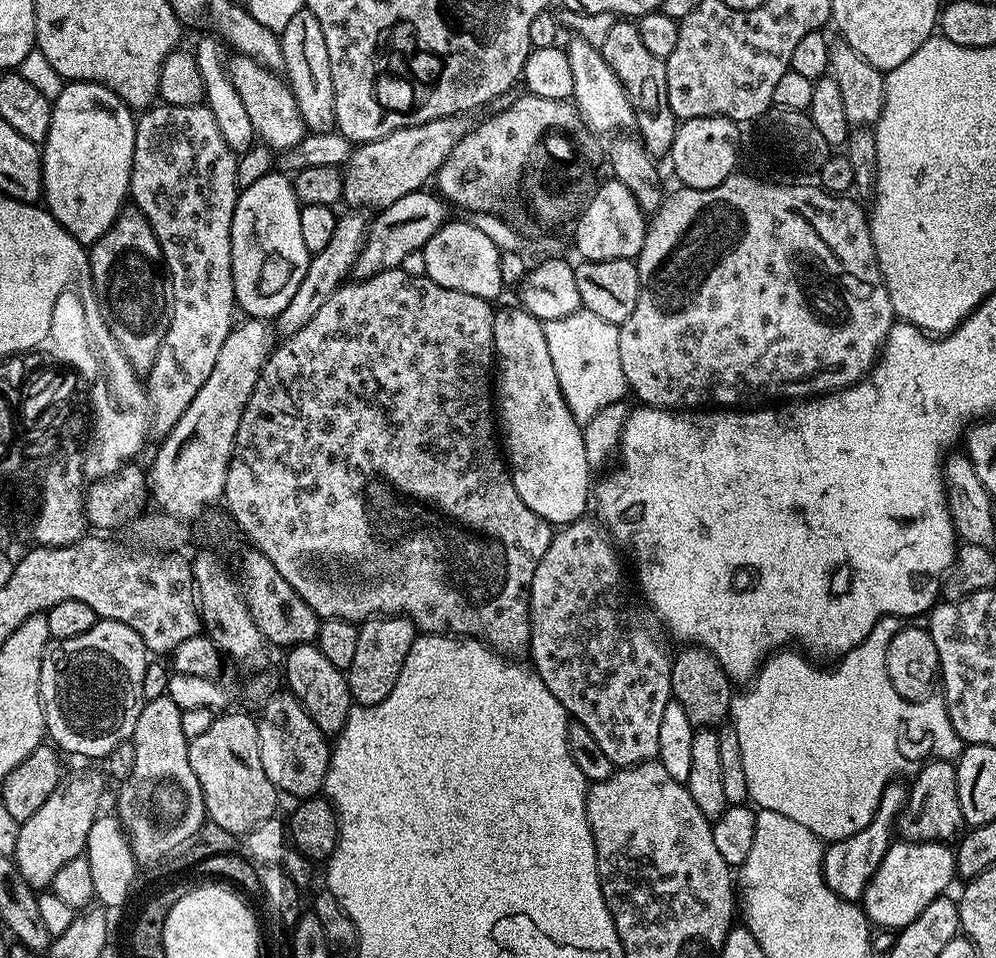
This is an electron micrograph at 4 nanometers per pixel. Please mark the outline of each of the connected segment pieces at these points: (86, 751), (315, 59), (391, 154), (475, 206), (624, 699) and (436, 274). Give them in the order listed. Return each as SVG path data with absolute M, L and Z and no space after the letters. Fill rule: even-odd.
M97 619L96 624L90 626L86 634L78 634L78 638L52 640L44 649L40 662L40 706L47 739L61 753L73 752L76 756L96 758L114 750L118 742L131 740L144 700L142 682L149 663L148 647L130 626L122 622Z
M307 10L294 14L280 36L284 55L283 71L288 72L286 83L298 102L298 110L304 119L305 129L314 132L330 132L335 129L334 86L330 78L330 58L326 54L326 38L322 38L322 26L318 18Z
M420 126L399 128L378 140L357 145L344 166L343 203L354 210L386 210L406 194L423 189L429 179L420 170Z
M521 94L518 102L510 110L489 115L476 129L465 132L456 141L452 152L444 160L438 171L439 193L451 204L469 208L469 213L494 212L502 198L511 193L533 140L540 132L569 130L578 122L578 112L568 100L538 98L531 94Z
M581 518L572 524L565 524L553 535L550 546L546 546L546 554L542 554L542 562L538 562L538 570L534 570L532 587L528 594L528 617L532 627L532 647L530 649L531 667L535 675L540 677L540 681L562 702L562 706L568 711L569 717L575 723L586 726L590 734L598 741L598 746L602 746L602 754L610 758L613 766L631 766L634 764L646 764L655 761L658 757L658 730L662 723L662 714L666 710L669 700L673 699L671 690L671 670L672 660L664 653L664 648L660 645L660 640L645 628L640 621L635 620L630 613L624 612L620 605L620 600L616 597L616 591L620 588L620 564L616 561L618 555L613 541L606 535L605 529L601 527L595 519Z
M445 222L427 242L423 249L426 258L426 275L438 286L446 286L450 290L462 290L462 294L474 294L489 302L495 301L500 291L505 291L502 273L498 271L501 251L482 234L482 230L474 230L470 222L452 224Z

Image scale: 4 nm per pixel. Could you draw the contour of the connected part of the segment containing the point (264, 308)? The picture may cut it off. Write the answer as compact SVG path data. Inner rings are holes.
M279 170L260 176L248 189L241 191L236 198L236 209L232 219L232 277L234 294L241 313L249 317L271 321L298 294L298 286L308 269L310 254L302 246L302 229L298 223L301 203L296 199L293 181Z

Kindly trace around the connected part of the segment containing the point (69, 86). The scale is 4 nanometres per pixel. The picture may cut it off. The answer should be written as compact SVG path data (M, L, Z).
M82 80L68 82L65 83L64 89L58 95L58 98L52 101L50 130L44 139L42 155L40 158L40 169L42 170L42 178L44 179L42 200L48 211L52 213L52 217L80 244L91 246L96 243L98 238L102 238L102 234L106 234L106 230L110 230L110 226L116 221L117 216L120 215L122 209L125 207L126 201L129 199L130 185L132 183L132 159L134 158L136 122L137 117L134 115L133 109L129 108L128 105L123 104L123 102L121 102L121 100L118 99L106 85L88 83Z

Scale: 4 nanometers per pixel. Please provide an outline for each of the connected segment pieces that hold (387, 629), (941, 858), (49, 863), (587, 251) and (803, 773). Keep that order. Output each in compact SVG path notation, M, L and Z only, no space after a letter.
M384 614L379 618L369 618L359 625L358 650L354 653L354 662L346 670L348 689L353 701L361 708L380 704L394 690L402 662L410 654L410 646L415 642L418 629L406 616Z
M894 842L882 858L882 866L870 878L862 897L865 916L873 925L882 928L904 928L934 898L945 895L949 891L952 880L956 876L956 854L944 842Z
M84 780L81 784L61 787L29 820L19 825L14 851L14 868L20 871L27 887L32 890L44 890L51 885L55 875L72 859L79 857L86 846L86 838L90 834L90 826L96 821L96 795L100 788L92 780Z
M608 178L599 185L596 192L589 200L579 219L575 221L576 228L576 252L580 255L581 261L585 260L631 260L635 261L640 255L644 245L644 235L648 232L646 214L640 208L634 194L630 192L615 178Z
M883 616L874 626L874 630L870 630L868 637L858 647L850 650L842 657L837 663L840 665L833 672L823 672L822 669L815 668L810 661L803 660L799 656L799 654L801 655L799 651L777 651L760 665L760 671L756 673L751 681L750 687L752 689L745 696L737 695L733 699L730 724L738 734L738 746L742 746L742 766L746 770L748 798L757 809L765 808L766 810L774 810L774 814L786 814L786 818L794 818L794 822L799 822L802 826L806 826L819 840L825 842L850 838L850 834L858 834L858 830L862 830L862 826L870 826L870 818L874 818L874 814L878 810L878 802L884 793L884 788L887 784L893 783L895 776L892 775L895 772L910 771L909 773L911 773L913 771L912 764L920 766L925 762L931 761L933 757L937 760L955 761L960 753L964 751L966 745L952 725L948 717L948 707L944 704L943 699L929 698L919 703L912 703L900 697L891 684L887 674L887 647L890 646L891 639L898 634L901 627L901 617Z

